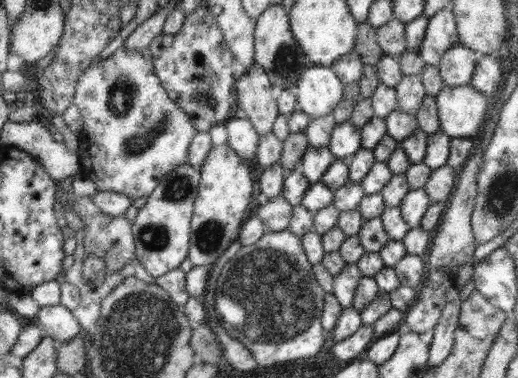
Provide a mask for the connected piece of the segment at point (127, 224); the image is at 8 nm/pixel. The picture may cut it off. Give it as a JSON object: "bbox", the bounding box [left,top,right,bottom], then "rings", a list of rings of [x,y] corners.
{"bbox":[70,197,135,275],"rings":[[[91,197],[75,198],[70,205],[70,210],[79,214],[83,220],[83,247],[84,257],[94,255],[104,261],[106,275],[120,271],[129,264],[135,257],[135,244],[133,239],[133,221],[125,216],[109,216],[99,210],[93,203]]]}

